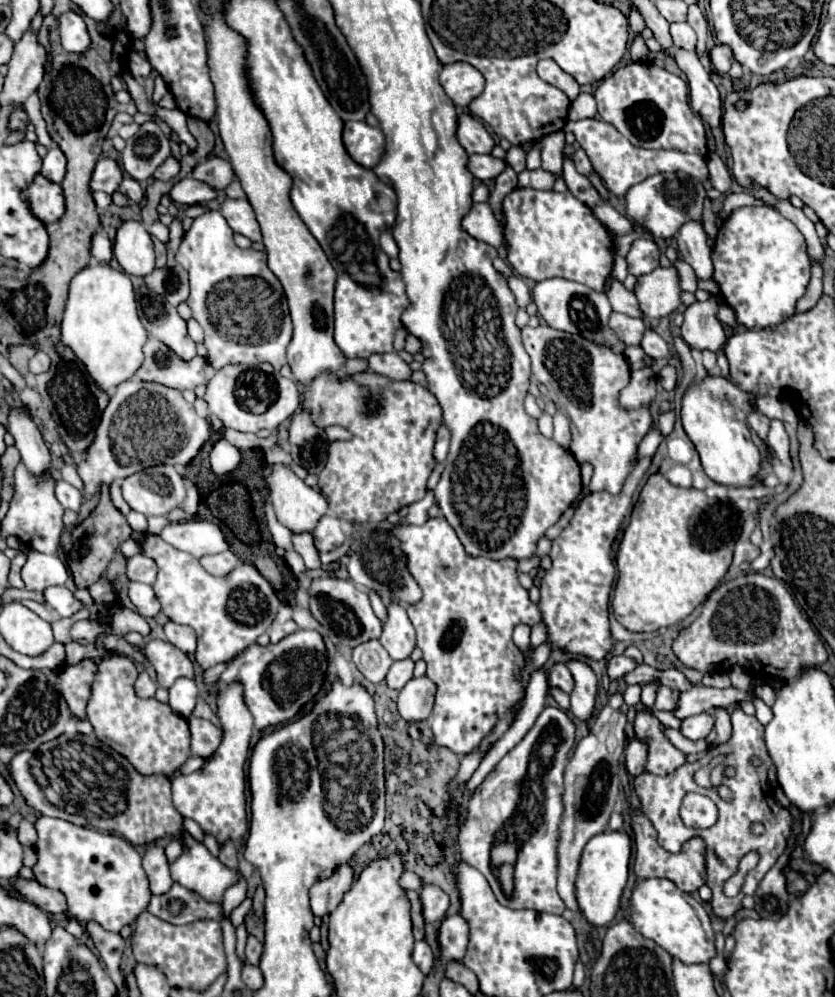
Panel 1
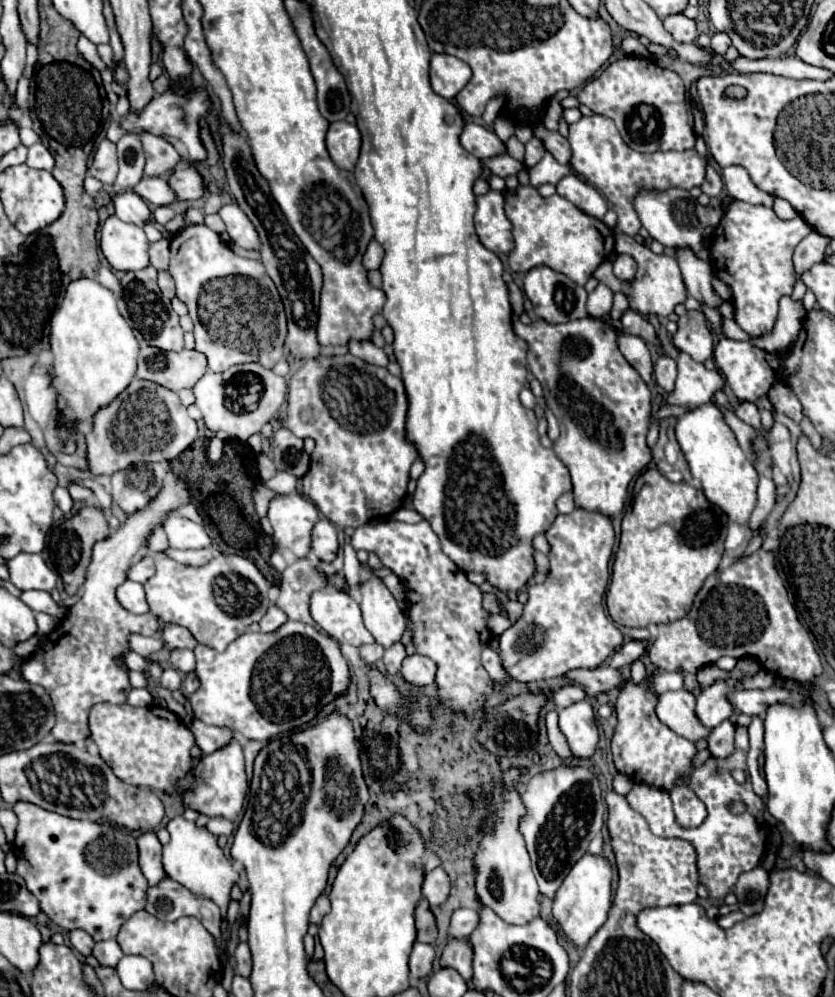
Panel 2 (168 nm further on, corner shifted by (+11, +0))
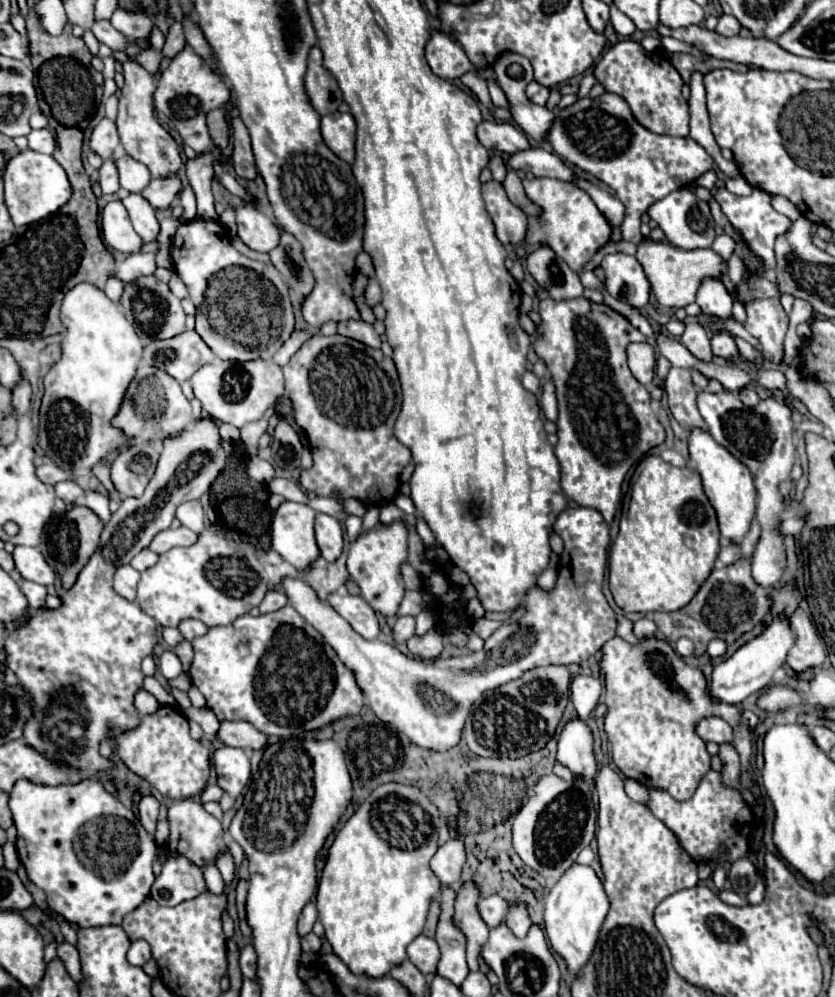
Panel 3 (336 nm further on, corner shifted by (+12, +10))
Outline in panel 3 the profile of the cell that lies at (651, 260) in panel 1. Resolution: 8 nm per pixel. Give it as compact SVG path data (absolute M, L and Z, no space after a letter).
M623 252L607 254L601 262L601 268L607 276L605 288L613 298L623 300L635 308L643 308L649 302L651 288L635 256Z

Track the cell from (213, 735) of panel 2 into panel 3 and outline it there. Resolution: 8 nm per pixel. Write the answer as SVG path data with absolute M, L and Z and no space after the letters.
M221 722L217 738L225 746L237 746L237 748L263 748L267 744L267 736L255 730L249 722Z

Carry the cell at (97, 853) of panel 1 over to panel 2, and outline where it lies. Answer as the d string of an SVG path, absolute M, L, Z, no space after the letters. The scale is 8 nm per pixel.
M16 802L12 810L18 816L16 840L12 844L18 858L16 874L26 880L26 886L38 898L42 912L64 930L80 928L96 942L116 938L122 924L146 906L148 882L138 866L136 838L124 828L94 820L72 820L70 816L60 816L28 802Z

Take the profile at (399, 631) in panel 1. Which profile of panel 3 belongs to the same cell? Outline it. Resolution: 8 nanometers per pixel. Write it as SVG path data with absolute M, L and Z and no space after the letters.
M395 520L391 524L379 524L369 532L363 532L355 542L351 542L347 570L349 576L361 588L361 596L375 610L375 614L389 618L395 616L399 604L405 594L405 586L401 580L399 564L407 558L407 528L403 520Z

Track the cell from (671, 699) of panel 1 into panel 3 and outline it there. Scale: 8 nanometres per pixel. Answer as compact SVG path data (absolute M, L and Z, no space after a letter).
M717 716L711 718L701 718L701 722L697 724L697 734L705 740L705 742L733 742L733 728Z

